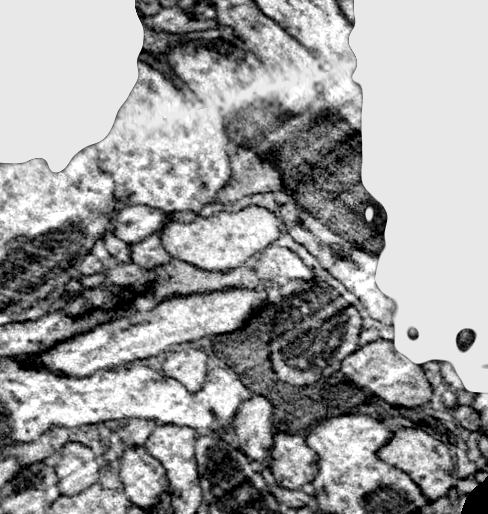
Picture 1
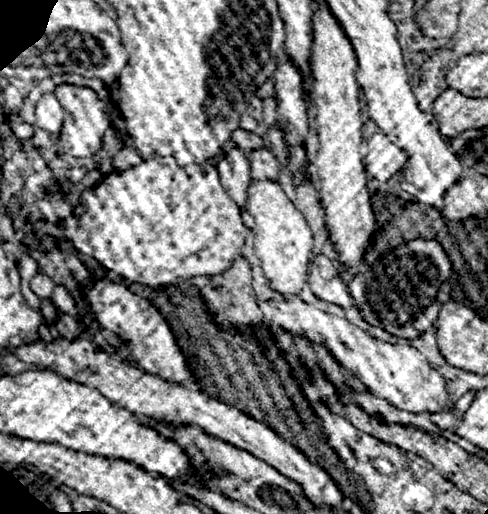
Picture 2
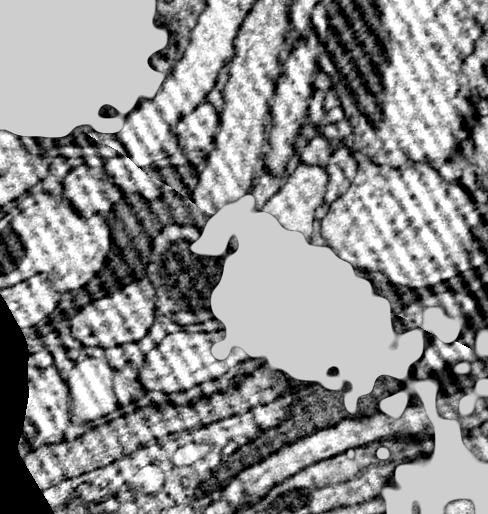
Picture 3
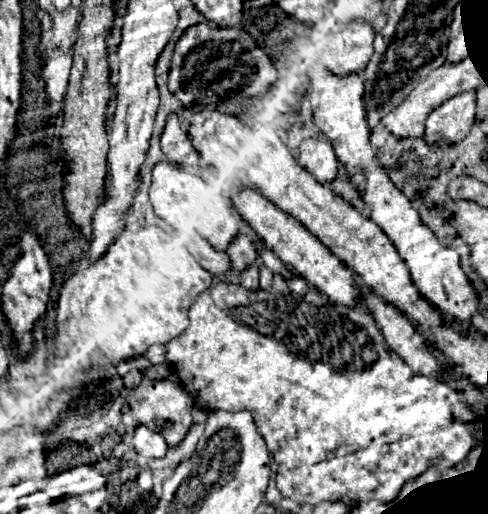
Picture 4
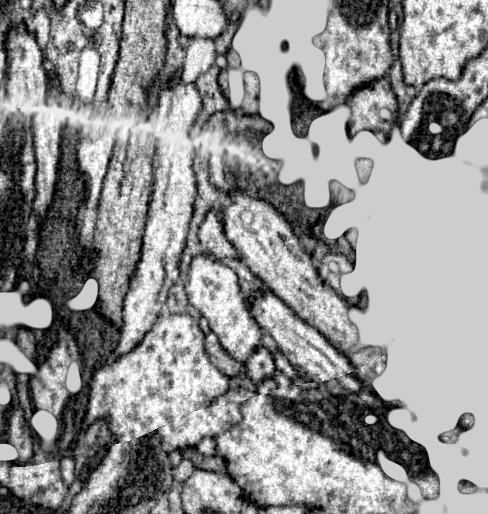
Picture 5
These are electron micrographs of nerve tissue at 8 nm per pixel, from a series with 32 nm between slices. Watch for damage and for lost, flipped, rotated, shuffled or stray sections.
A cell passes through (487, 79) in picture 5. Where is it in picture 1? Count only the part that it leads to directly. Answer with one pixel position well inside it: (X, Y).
(239, 501)

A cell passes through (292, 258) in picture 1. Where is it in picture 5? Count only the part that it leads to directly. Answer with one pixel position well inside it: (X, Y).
(211, 234)

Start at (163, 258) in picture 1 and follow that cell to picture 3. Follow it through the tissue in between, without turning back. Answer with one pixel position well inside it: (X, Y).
(315, 153)

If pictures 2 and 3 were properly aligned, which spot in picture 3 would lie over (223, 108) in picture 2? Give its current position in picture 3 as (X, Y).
(362, 103)

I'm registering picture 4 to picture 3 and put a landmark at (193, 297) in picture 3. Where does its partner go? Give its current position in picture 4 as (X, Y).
(199, 61)

